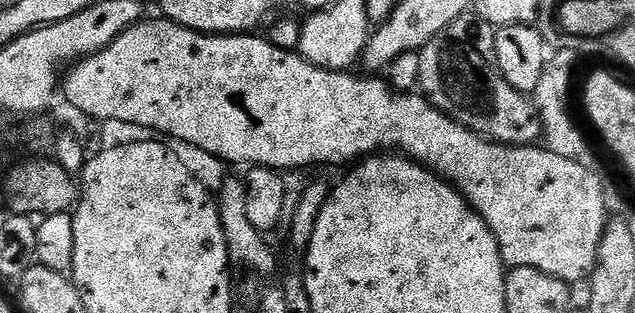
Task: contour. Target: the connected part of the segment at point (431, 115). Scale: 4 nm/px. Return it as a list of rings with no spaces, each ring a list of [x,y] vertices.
[[[144,19],[139,22],[138,25],[134,25],[131,29],[126,29],[120,37],[113,39],[113,43],[109,43],[109,47],[105,47],[101,51],[97,51],[92,57],[85,57],[81,61],[76,61],[66,70],[65,76],[61,81],[61,92],[68,97],[70,103],[77,106],[80,111],[83,111],[87,117],[90,118],[92,122],[97,123],[97,121],[120,121],[123,125],[136,125],[139,129],[156,129],[159,134],[164,138],[170,139],[172,142],[184,141],[187,145],[192,145],[195,149],[200,149],[203,153],[208,153],[211,157],[220,157],[223,161],[232,161],[235,165],[243,165],[242,167],[262,167],[264,169],[278,169],[280,171],[288,171],[287,169],[303,169],[306,165],[347,165],[350,166],[352,163],[358,163],[372,155],[386,154],[388,151],[394,151],[396,154],[402,155],[404,157],[410,157],[412,161],[417,162],[418,165],[424,165],[425,168],[430,169],[432,173],[437,174],[442,177],[444,181],[448,181],[452,187],[459,192],[461,196],[464,197],[470,203],[471,208],[474,209],[477,215],[481,215],[481,219],[489,227],[489,231],[493,231],[493,235],[497,240],[499,240],[499,250],[503,256],[504,266],[508,270],[516,269],[517,267],[533,267],[537,271],[545,271],[545,275],[553,275],[557,279],[566,281],[568,283],[576,283],[575,281],[586,282],[590,278],[592,269],[595,268],[595,260],[597,259],[597,251],[599,250],[599,244],[601,243],[601,235],[607,229],[607,223],[609,220],[609,212],[607,207],[607,198],[605,196],[605,190],[599,186],[599,181],[594,177],[592,170],[585,166],[579,165],[570,159],[563,159],[559,155],[555,155],[553,151],[547,149],[546,147],[536,147],[535,145],[500,145],[498,141],[488,141],[486,137],[478,137],[473,131],[469,131],[461,123],[457,123],[452,117],[447,117],[440,109],[436,109],[426,97],[420,95],[415,91],[400,91],[392,87],[386,80],[378,81],[378,76],[367,75],[371,77],[358,77],[355,71],[340,71],[338,69],[319,69],[313,63],[309,63],[303,57],[300,57],[298,52],[282,49],[281,47],[274,44],[274,42],[268,39],[266,36],[255,37],[259,35],[252,35],[251,33],[198,33],[196,29],[186,29],[185,26],[179,25],[176,21],[169,21],[166,19],[158,19],[159,21],[150,21],[150,19]]]

